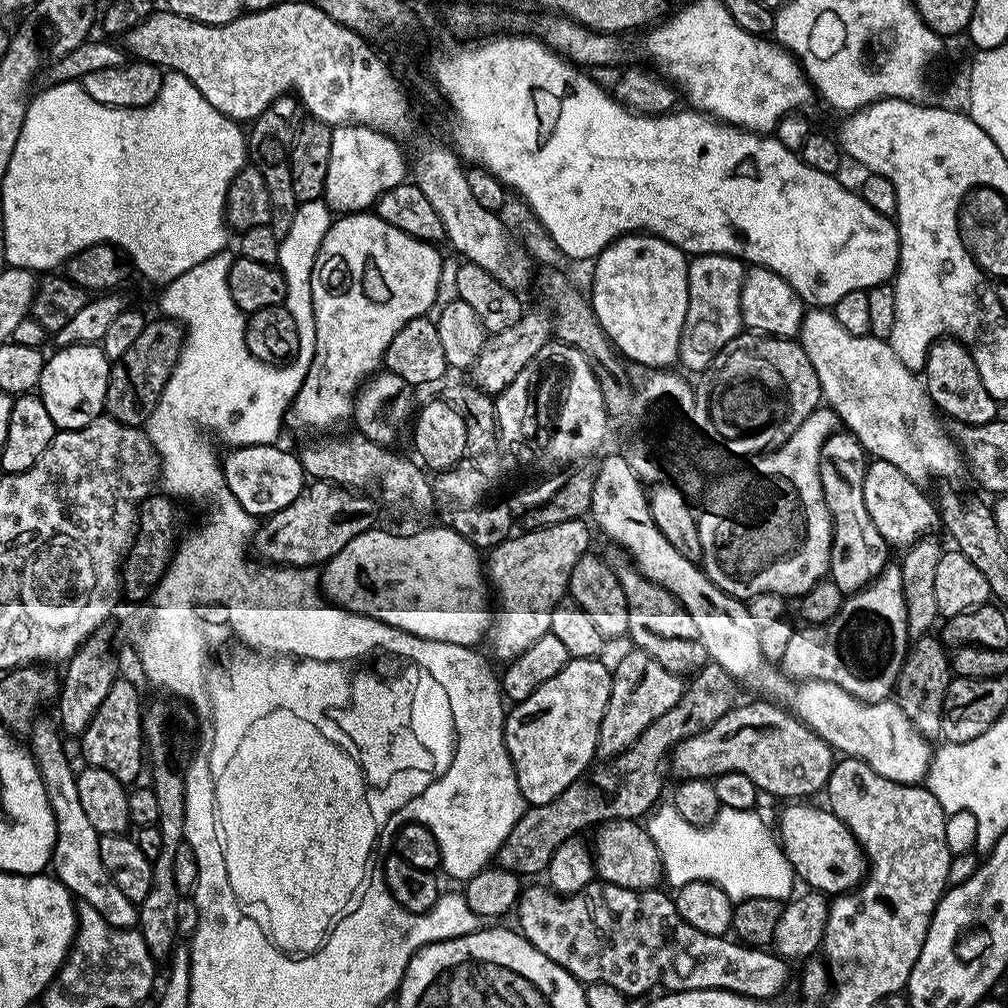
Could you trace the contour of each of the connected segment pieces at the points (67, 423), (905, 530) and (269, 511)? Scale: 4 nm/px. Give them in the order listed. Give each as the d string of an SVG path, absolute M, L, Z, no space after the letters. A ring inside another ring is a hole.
M65 344L44 361L38 395L58 430L77 432L105 411L110 361L100 344Z
M873 459L864 470L864 493L866 494L866 510L878 526L878 534L893 549L907 549L914 544L933 535L932 532L941 527L940 514L937 505L927 496L921 485L914 483L898 466L890 466L890 462Z
M246 444L233 447L229 452L232 453L222 460L224 481L242 510L254 517L273 516L278 510L290 506L306 487L304 469L300 467L300 457L295 451L283 452L280 446Z

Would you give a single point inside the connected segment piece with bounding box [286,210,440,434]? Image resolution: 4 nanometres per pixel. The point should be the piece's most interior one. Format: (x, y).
(369, 279)

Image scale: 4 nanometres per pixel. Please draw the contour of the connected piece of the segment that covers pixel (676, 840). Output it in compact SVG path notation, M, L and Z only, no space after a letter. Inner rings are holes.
M657 807L647 817L646 827L650 838L654 838L654 846L658 846L658 854L662 858L664 867L664 880L667 883L672 883L673 889L686 886L695 880L708 880L711 884L717 884L733 902L739 902L746 898L774 898L781 902L787 901L793 895L794 873L773 829L771 832L764 825L764 820L758 813L759 811L756 810L747 812L746 810L721 808L712 825L699 828L686 822L686 818L682 818L682 814L678 814L676 808Z

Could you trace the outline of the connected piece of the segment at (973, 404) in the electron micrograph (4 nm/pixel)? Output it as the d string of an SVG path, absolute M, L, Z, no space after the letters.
M951 338L937 340L928 352L928 361L922 369L922 379L929 398L945 417L949 416L949 421L982 426L986 422L997 419L997 397L993 389L992 392L988 389L989 381L986 377L978 374L978 366L974 358L965 344L961 344L960 341Z

